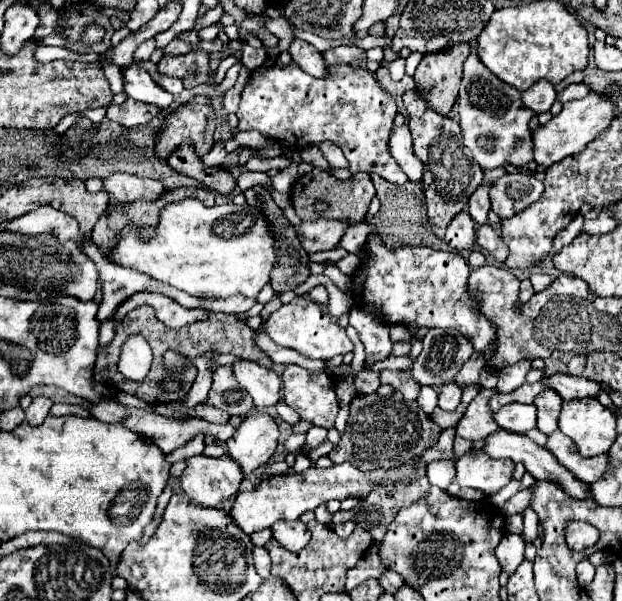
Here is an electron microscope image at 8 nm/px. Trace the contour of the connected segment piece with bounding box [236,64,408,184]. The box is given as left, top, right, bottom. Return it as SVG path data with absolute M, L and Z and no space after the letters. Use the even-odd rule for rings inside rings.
M296 64L288 68L258 68L250 74L236 112L238 130L258 130L274 136L284 146L302 150L322 140L338 144L350 162L350 172L378 174L392 184L406 184L408 178L394 162L388 142L394 128L396 102L382 90L370 70L354 64L330 66L330 78L318 80L300 70Z

